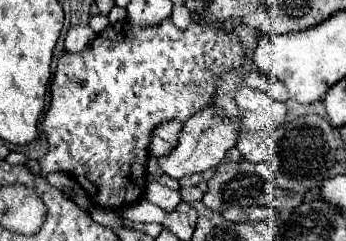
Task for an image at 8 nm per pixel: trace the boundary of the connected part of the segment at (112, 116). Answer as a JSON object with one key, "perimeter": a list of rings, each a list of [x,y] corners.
{"perimeter":[[[167,19],[167,21],[163,21],[155,27],[133,27],[127,21],[121,21],[117,25],[109,25],[101,35],[97,35],[97,39],[93,41],[91,47],[87,47],[81,53],[65,53],[59,59],[59,65],[57,65],[57,71],[55,71],[55,77],[53,77],[53,83],[51,83],[51,107],[49,107],[49,111],[43,119],[43,125],[41,125],[45,135],[47,135],[47,141],[49,141],[49,153],[39,161],[41,169],[43,169],[43,175],[55,173],[55,171],[71,175],[73,179],[77,179],[81,183],[81,187],[87,191],[89,199],[95,205],[101,205],[101,207],[107,207],[107,209],[123,209],[123,207],[135,203],[141,197],[143,189],[145,189],[145,159],[147,159],[151,129],[155,125],[159,125],[159,121],[169,121],[169,119],[187,121],[193,113],[207,107],[211,103],[211,95],[215,91],[215,77],[225,73],[225,71],[237,69],[241,63],[243,63],[243,49],[237,41],[237,35],[227,33],[227,31],[223,31],[219,27],[213,27],[213,25],[207,25],[207,23],[193,21],[185,31],[177,29],[171,23],[171,19]]]}

